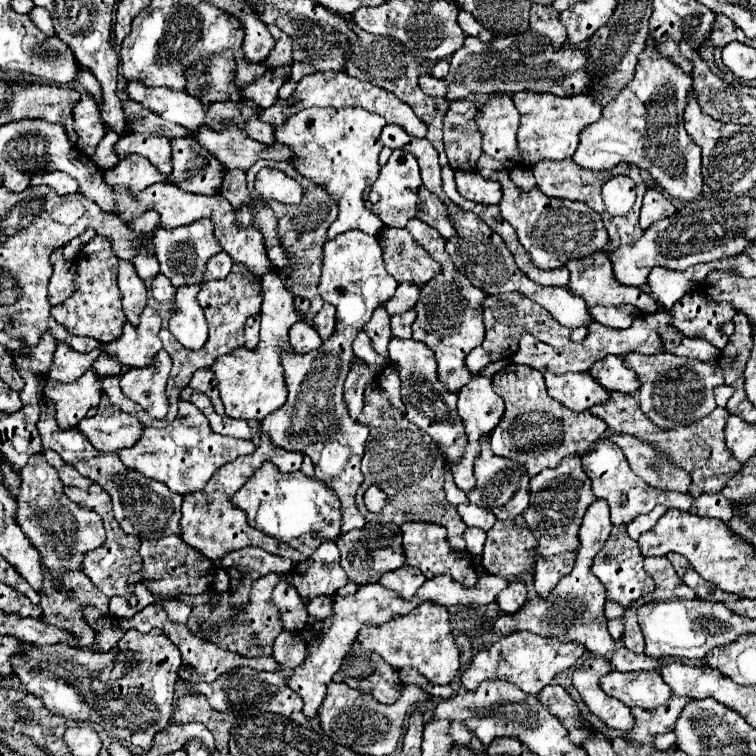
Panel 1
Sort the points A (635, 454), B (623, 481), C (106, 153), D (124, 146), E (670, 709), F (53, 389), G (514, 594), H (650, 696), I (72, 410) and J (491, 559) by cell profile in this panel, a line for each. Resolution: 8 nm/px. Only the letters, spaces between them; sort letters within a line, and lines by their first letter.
A
B
C
D
E
F I
G
H
J

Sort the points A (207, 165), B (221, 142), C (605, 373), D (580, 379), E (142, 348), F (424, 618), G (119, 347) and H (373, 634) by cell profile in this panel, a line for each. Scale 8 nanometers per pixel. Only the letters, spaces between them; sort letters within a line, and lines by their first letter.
A
B
C
D
E G
F H

